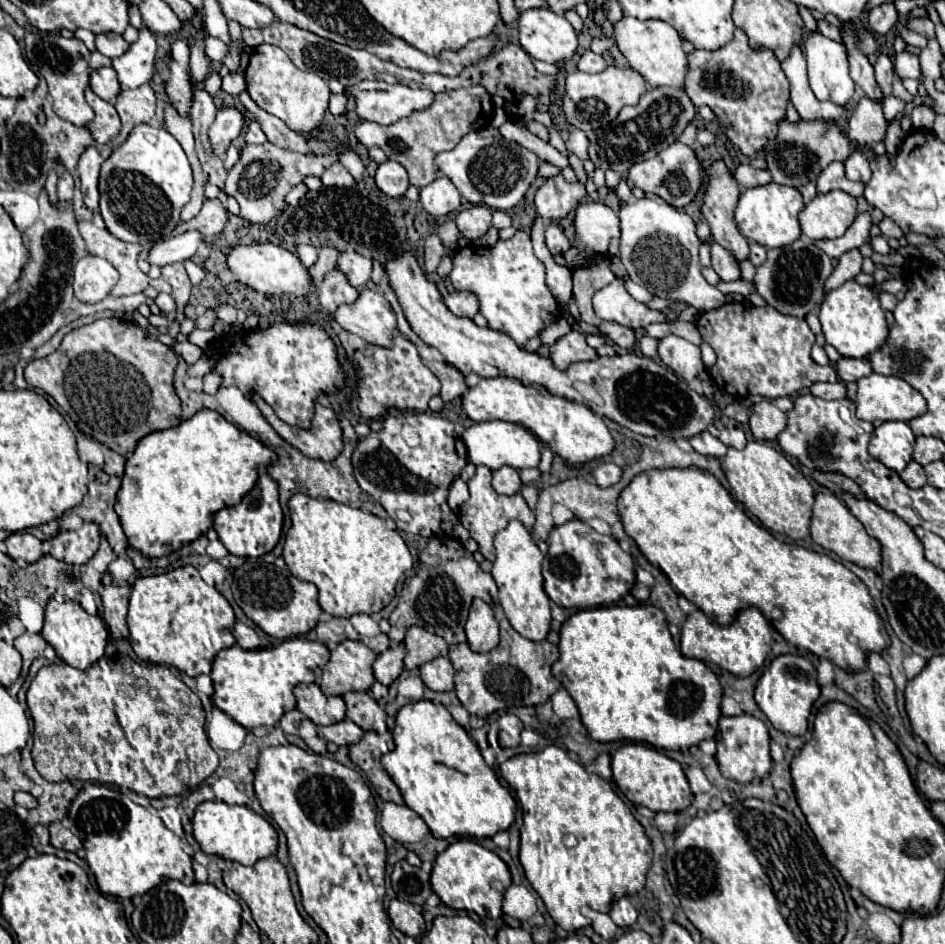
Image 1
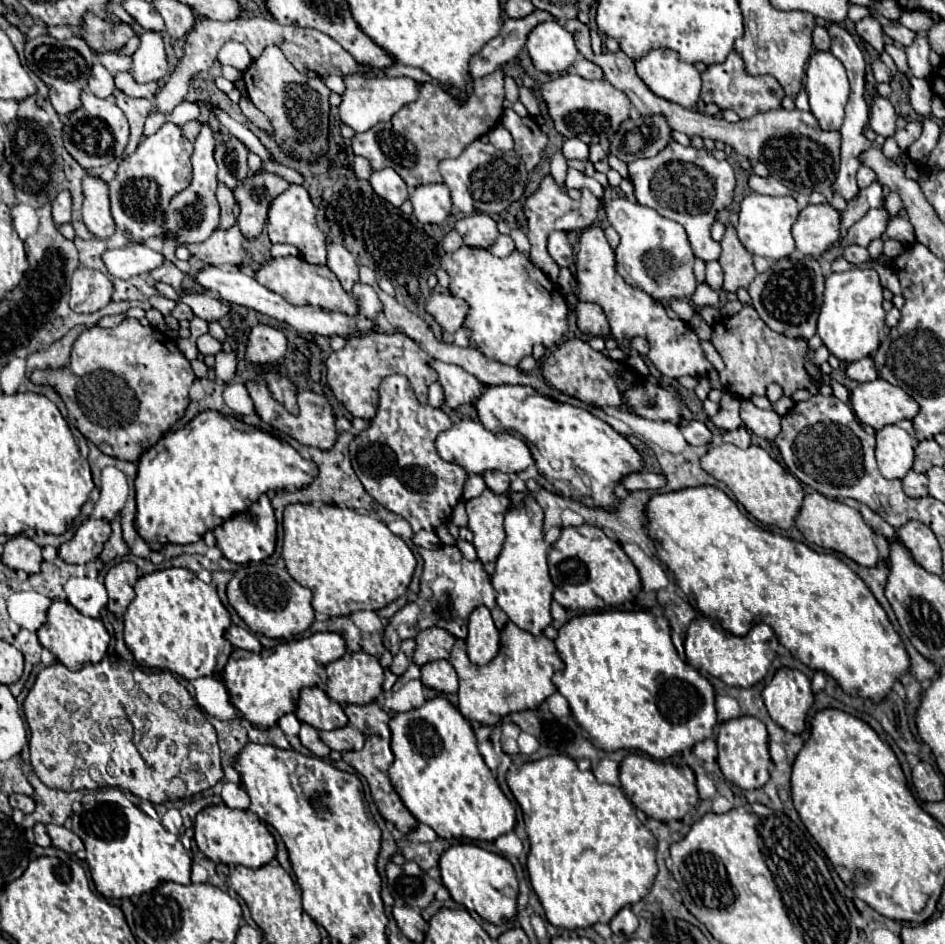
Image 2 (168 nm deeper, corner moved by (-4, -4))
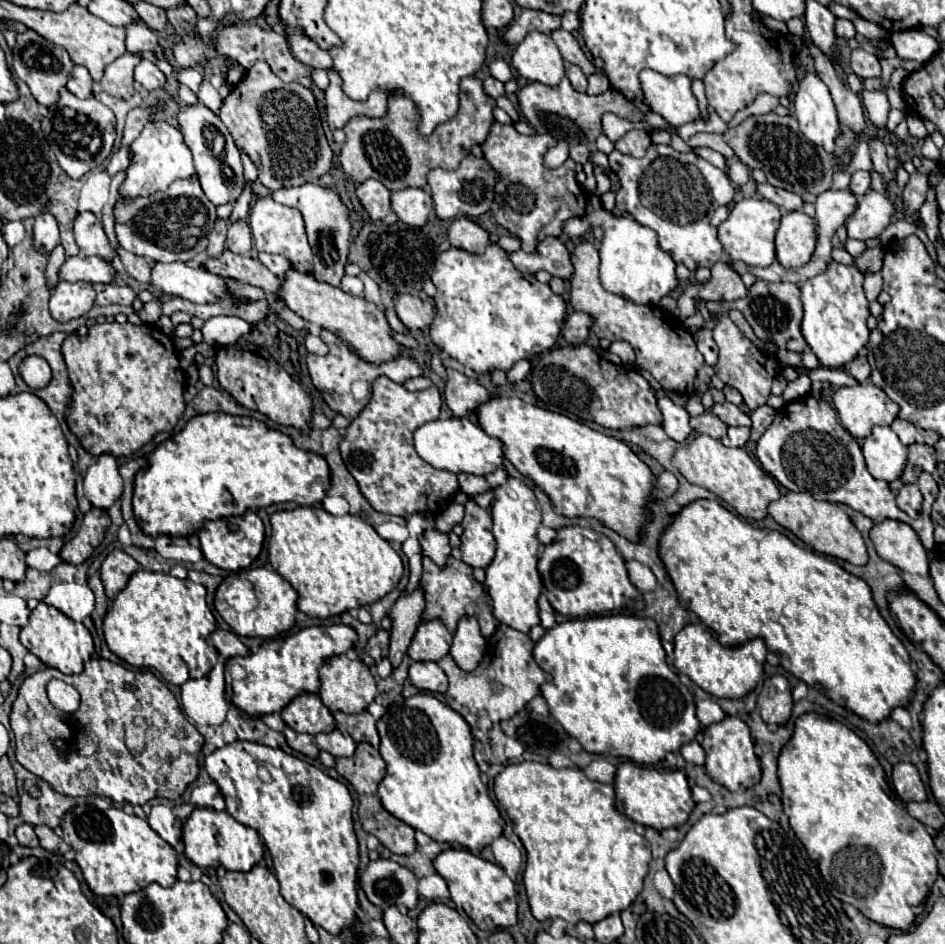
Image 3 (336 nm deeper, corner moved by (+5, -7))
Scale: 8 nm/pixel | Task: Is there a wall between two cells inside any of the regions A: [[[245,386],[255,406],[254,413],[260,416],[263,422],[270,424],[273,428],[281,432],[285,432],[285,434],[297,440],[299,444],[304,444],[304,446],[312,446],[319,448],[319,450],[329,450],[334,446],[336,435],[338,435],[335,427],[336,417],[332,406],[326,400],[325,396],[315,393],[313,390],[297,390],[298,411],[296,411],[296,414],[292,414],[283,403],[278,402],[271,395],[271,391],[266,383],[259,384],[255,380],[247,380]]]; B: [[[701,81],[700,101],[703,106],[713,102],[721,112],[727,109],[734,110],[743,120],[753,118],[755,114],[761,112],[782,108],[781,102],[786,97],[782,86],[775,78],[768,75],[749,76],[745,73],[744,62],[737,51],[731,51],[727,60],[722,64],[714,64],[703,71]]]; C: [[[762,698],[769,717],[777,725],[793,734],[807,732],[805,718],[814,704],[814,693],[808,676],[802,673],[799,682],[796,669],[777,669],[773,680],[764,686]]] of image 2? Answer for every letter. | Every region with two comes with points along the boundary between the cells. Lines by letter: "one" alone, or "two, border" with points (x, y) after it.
A: one
B: one
C: one

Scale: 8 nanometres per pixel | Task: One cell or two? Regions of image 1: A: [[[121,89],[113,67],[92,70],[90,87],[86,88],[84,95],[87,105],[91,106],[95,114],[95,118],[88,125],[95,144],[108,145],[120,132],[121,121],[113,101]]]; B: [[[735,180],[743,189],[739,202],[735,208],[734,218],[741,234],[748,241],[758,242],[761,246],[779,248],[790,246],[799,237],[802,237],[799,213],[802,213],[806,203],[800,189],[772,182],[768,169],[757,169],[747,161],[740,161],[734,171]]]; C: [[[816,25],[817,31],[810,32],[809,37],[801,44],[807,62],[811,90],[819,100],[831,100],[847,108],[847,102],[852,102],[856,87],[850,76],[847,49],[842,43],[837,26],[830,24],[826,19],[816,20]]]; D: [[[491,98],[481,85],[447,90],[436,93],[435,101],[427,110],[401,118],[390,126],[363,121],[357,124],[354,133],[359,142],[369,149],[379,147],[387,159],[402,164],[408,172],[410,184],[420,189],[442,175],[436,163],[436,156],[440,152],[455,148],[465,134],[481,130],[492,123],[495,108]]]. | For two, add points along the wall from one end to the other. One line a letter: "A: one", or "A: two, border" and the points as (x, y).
A: two, border (89, 87), (102, 99), (112, 102)
B: two, border (771, 182), (747, 187), (743, 190)
C: two, border (817, 31), (829, 37), (841, 42)
D: one

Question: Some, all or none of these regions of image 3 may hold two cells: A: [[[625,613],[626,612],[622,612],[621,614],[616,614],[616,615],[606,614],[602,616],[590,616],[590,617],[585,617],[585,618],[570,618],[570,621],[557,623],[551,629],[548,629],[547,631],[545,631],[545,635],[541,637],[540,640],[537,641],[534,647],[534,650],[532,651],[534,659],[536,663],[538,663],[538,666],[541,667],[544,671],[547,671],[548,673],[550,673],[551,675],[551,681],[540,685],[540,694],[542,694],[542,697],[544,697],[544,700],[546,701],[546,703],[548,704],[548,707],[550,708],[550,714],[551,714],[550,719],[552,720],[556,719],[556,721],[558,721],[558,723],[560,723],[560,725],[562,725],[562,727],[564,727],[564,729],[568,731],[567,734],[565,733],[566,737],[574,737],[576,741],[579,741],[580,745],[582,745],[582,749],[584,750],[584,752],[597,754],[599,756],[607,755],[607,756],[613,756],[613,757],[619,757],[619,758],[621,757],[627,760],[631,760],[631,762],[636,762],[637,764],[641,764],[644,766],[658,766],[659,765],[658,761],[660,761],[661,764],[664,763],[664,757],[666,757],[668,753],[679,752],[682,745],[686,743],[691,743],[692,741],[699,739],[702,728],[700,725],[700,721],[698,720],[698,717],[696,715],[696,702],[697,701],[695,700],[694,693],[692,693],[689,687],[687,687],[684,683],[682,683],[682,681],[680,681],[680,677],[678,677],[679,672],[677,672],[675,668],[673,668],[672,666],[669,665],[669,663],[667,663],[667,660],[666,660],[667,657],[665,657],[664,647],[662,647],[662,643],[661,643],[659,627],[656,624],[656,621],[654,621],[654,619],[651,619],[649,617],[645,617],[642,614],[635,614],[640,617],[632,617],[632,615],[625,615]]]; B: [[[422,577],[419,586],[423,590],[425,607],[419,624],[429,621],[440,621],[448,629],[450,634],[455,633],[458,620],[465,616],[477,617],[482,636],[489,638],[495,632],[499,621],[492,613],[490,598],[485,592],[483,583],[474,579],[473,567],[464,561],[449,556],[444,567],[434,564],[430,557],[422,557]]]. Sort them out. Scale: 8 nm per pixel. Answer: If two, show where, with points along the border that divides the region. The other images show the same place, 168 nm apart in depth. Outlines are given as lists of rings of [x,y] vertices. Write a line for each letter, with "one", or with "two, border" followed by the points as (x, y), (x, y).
A: one
B: one

